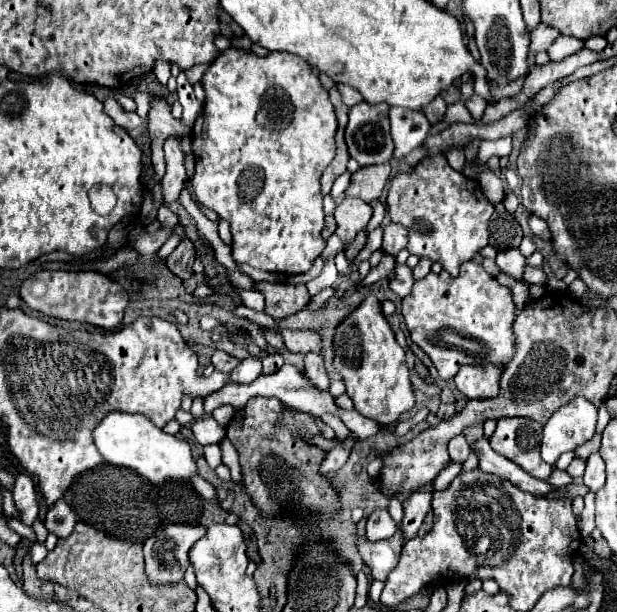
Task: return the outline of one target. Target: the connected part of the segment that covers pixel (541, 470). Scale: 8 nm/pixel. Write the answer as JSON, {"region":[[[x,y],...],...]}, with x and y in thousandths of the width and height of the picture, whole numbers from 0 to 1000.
{"region":[[[810,683],[794,729],[817,748],[840,758],[872,784],[885,784],[898,768],[875,748],[878,693],[862,683]]]}

